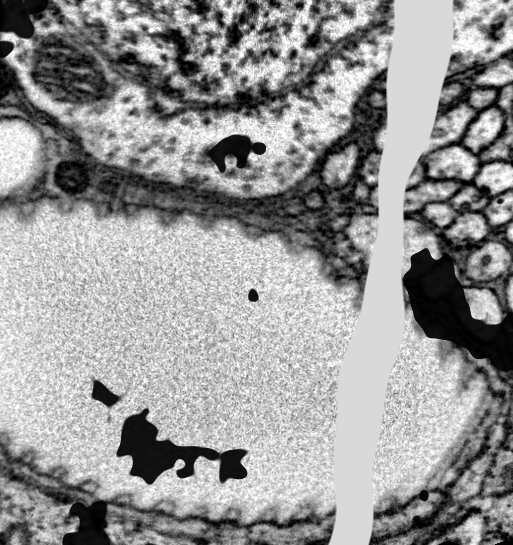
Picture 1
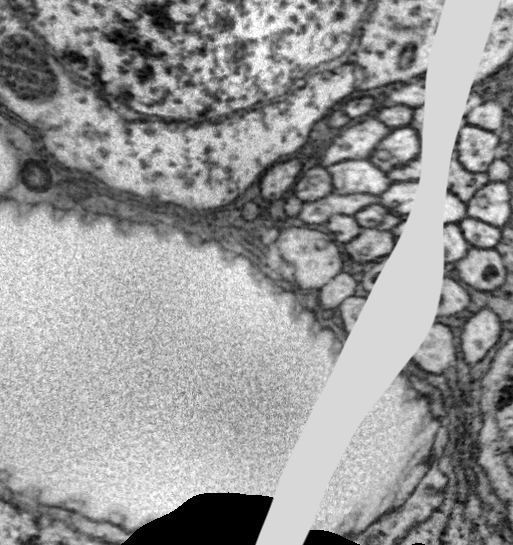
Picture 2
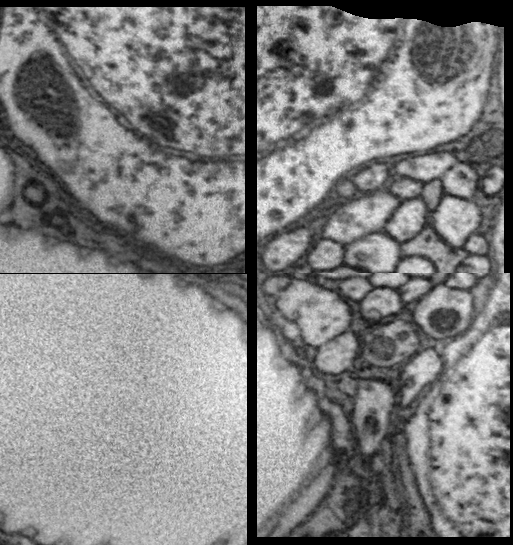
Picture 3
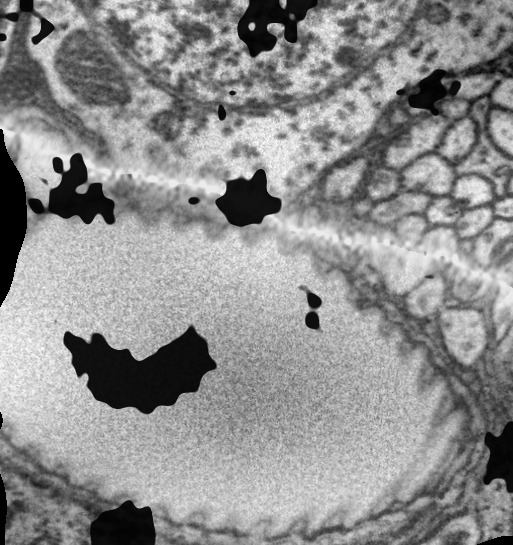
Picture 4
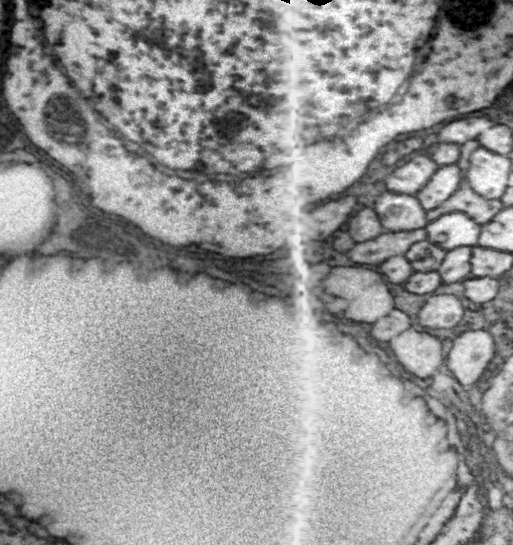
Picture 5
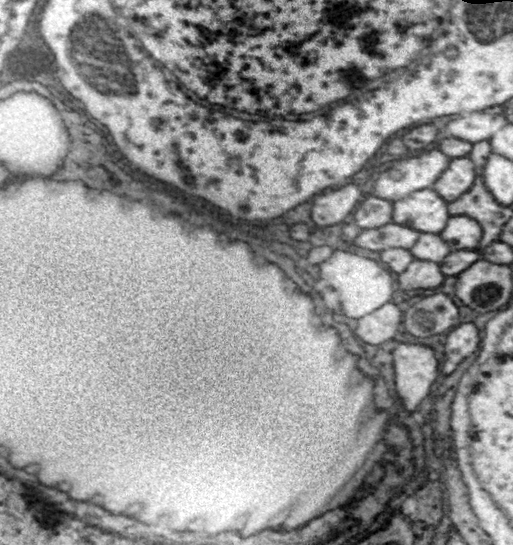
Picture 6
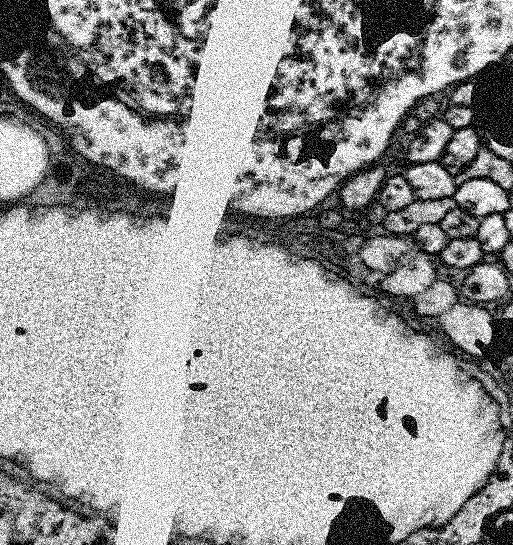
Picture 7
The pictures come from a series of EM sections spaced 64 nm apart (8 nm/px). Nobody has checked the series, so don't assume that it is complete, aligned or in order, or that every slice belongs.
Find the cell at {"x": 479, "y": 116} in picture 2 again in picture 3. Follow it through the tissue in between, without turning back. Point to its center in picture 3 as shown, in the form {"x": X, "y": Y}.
{"x": 461, "y": 181}

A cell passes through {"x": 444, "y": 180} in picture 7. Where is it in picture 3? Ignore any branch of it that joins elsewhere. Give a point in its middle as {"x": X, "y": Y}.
{"x": 378, "y": 254}

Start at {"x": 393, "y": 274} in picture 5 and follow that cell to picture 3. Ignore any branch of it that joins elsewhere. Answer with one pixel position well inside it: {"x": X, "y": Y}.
{"x": 355, "y": 289}

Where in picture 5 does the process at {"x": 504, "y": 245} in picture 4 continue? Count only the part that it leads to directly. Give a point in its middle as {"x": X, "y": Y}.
{"x": 479, "y": 291}

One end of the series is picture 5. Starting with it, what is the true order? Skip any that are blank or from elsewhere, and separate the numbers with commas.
5, 7, 2, 1, 4, 6, 3

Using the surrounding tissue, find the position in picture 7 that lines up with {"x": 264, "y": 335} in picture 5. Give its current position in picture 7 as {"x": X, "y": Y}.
{"x": 296, "y": 294}

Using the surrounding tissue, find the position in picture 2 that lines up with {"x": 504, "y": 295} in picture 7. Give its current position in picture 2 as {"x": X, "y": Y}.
{"x": 468, "y": 309}

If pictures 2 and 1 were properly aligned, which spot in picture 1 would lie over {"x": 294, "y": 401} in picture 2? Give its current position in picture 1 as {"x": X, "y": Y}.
{"x": 404, "y": 391}

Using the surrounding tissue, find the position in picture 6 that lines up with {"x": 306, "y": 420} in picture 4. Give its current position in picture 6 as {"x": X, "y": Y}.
{"x": 249, "y": 429}

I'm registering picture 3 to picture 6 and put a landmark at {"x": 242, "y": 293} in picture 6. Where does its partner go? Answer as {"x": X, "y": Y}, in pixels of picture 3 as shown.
{"x": 197, "y": 335}

